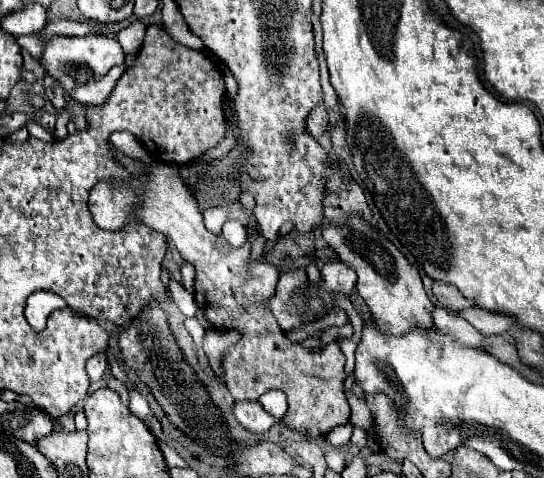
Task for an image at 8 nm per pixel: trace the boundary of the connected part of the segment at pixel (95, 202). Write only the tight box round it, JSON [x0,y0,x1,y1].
[89,163,351,439]

